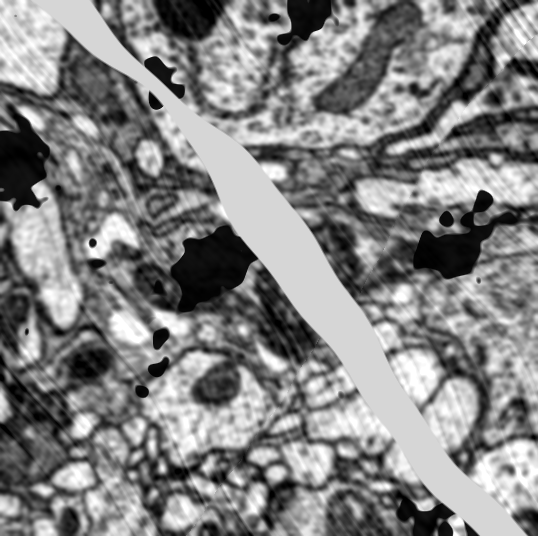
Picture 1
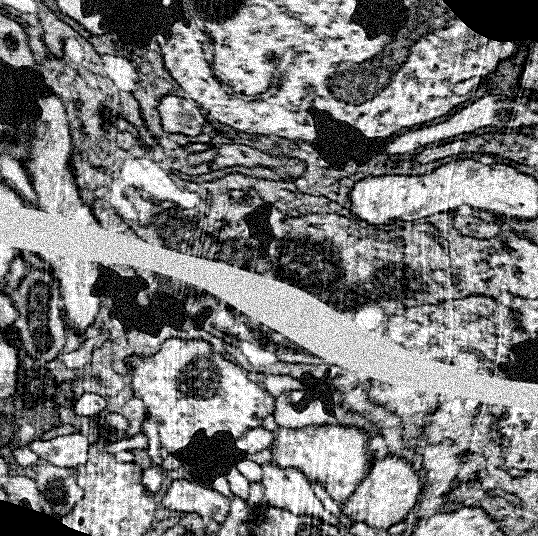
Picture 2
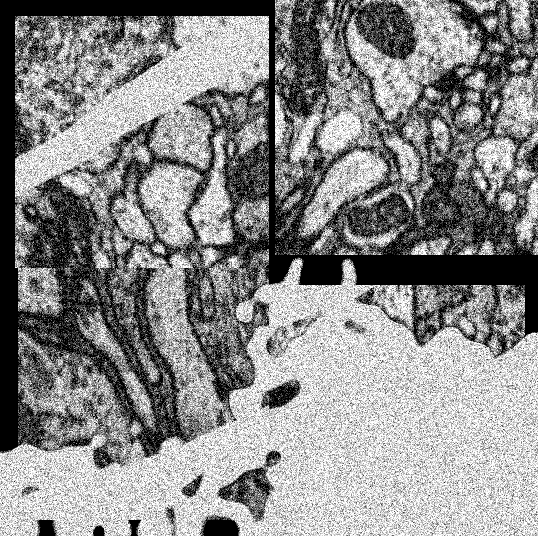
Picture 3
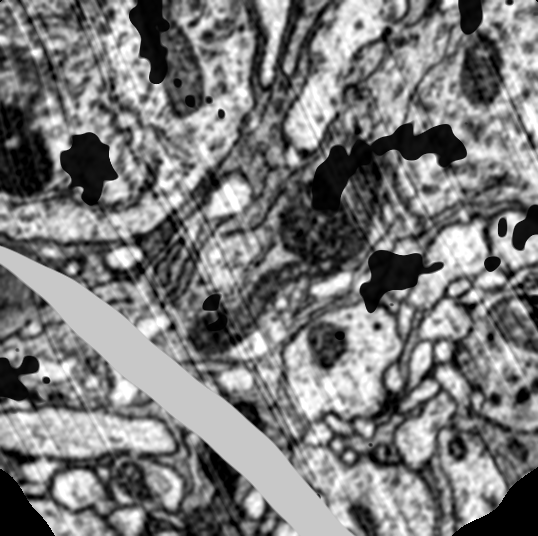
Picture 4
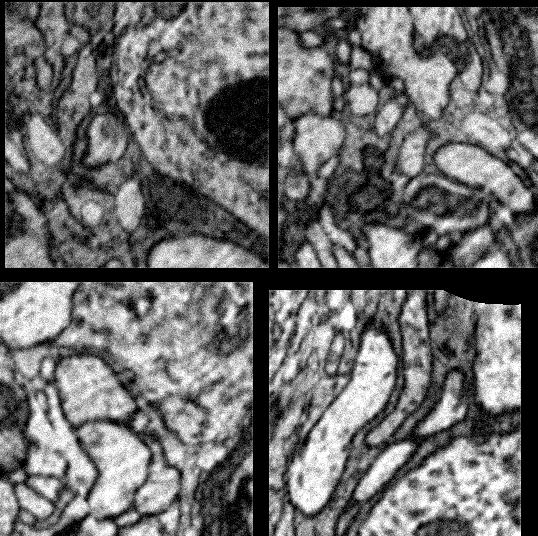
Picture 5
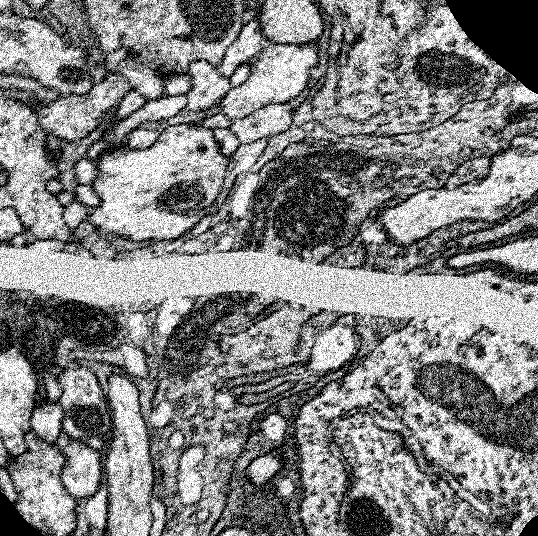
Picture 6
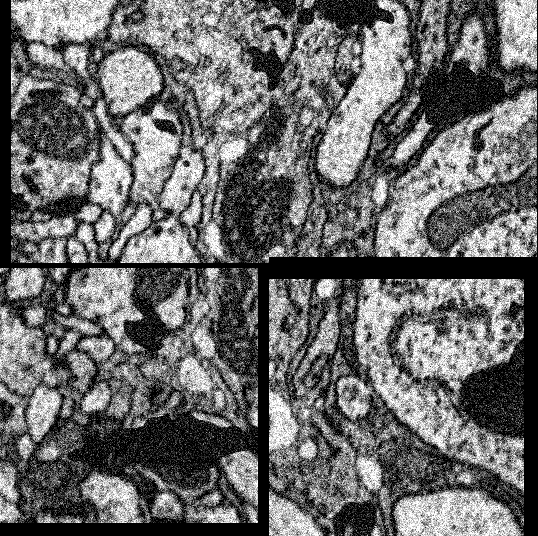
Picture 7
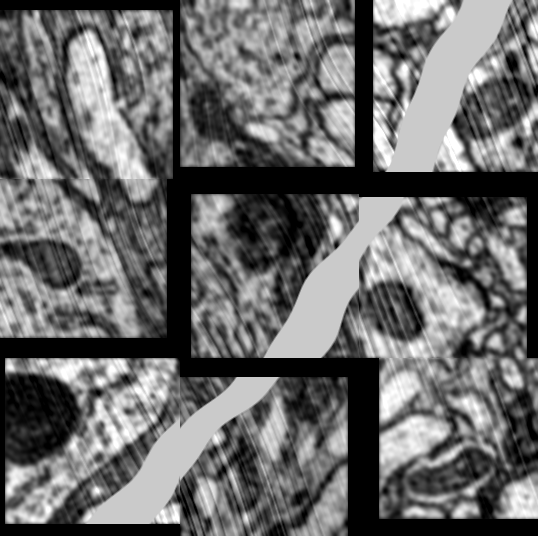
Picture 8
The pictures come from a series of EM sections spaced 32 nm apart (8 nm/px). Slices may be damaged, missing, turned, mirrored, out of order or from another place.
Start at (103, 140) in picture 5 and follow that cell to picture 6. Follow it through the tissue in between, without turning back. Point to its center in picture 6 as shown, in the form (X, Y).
(272, 426)

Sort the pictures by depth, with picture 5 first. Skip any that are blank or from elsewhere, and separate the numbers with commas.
5, 3, 8, 2, 7, 1, 4, 6

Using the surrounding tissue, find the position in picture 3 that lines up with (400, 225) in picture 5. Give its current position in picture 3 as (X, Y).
(416, 242)

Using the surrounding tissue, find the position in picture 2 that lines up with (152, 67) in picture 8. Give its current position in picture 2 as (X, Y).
(482, 259)

